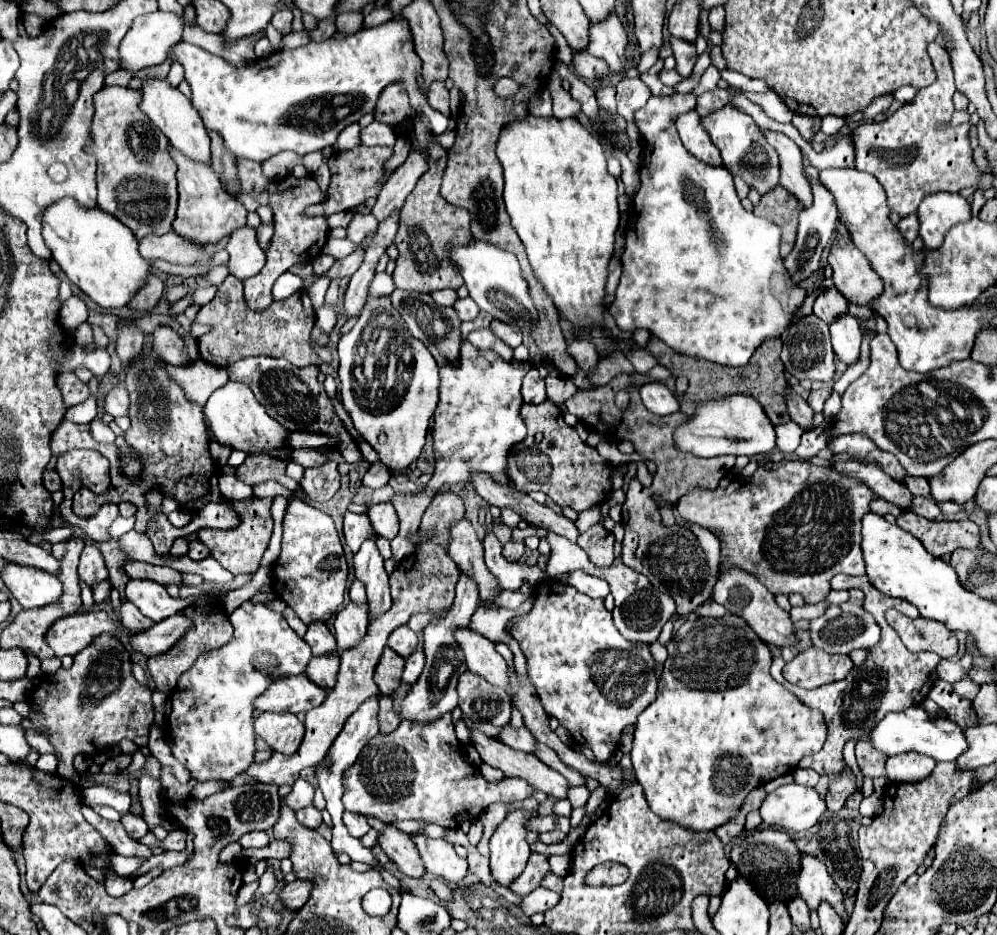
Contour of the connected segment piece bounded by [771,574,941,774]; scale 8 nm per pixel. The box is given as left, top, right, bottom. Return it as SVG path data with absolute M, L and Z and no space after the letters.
M834 576L830 582L833 590L848 590L850 588L858 588L865 592L865 602L863 608L867 612L871 612L877 620L877 624L881 626L881 642L869 650L869 662L863 666L855 666L851 670L851 674L845 680L839 680L835 684L825 684L813 690L803 690L799 686L791 686L789 682L785 682L781 670L785 666L783 658L775 658L773 666L771 666L771 676L781 682L787 690L791 690L799 700L803 700L805 704L817 708L823 712L825 716L825 724L827 724L827 740L823 744L823 748L817 754L805 756L799 762L799 768L813 768L819 774L837 774L845 768L843 762L843 746L847 740L865 740L867 732L871 732L871 728L875 728L875 724L887 714L887 712L899 712L899 710L907 710L909 706L917 706L921 704L921 700L927 696L927 692L933 688L933 684L937 682L937 666L941 662L941 658L935 652L909 652L905 650L899 634L887 624L885 620L885 612L889 608L899 610L901 614L909 614L913 618L919 618L919 610L905 602L905 600L895 600L889 596L883 596L875 586L871 586L871 582L867 580L867 576Z

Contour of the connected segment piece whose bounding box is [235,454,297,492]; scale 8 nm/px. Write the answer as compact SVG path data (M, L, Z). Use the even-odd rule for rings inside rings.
M255 454L255 456L247 456L247 460L235 470L235 478L249 486L257 486L267 480L275 480L295 492L297 482L285 476L285 466L287 462L281 458L273 458L269 454Z

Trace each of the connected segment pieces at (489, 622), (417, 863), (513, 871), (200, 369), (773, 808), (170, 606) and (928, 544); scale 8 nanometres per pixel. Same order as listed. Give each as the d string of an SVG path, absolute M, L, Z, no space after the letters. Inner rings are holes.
M530 596L518 609L507 610L507 608L477 608L471 616L469 628L479 632L481 636L489 638L493 644L505 642L514 655L514 668L519 675L528 676L527 662L522 653L519 643L507 634L505 624L511 616L525 614L533 607L533 597Z
M385 826L385 830L379 832L379 846L399 866L403 874L413 878L421 878L425 874L423 862L419 860L409 834L397 830L395 826Z
M517 808L505 816L505 820L495 828L489 848L491 848L491 876L509 886L519 872L523 872L530 856L527 844L527 824L529 814L523 808Z
M197 360L193 366L187 368L167 366L167 372L185 390L187 398L201 406L207 402L211 392L221 388L225 382L229 382L227 370L211 366L205 360Z
M801 784L781 786L767 794L761 804L761 818L777 830L809 830L825 812L825 802L815 788Z
M129 580L125 588L125 598L133 602L141 610L141 614L151 618L153 622L161 622L177 614L187 604L179 598L171 598L165 586L153 580Z
M901 512L901 516L897 516L897 526L921 540L925 550L933 556L943 556L957 548L977 550L981 546L979 526L971 520L937 522L925 520L913 512Z

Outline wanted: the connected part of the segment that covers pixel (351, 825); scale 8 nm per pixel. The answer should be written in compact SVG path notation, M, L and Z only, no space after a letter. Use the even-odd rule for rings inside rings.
M345 812L343 814L343 824L347 826L347 830L349 830L349 834L353 838L361 838L369 830L365 816L363 814L355 814L355 812Z

